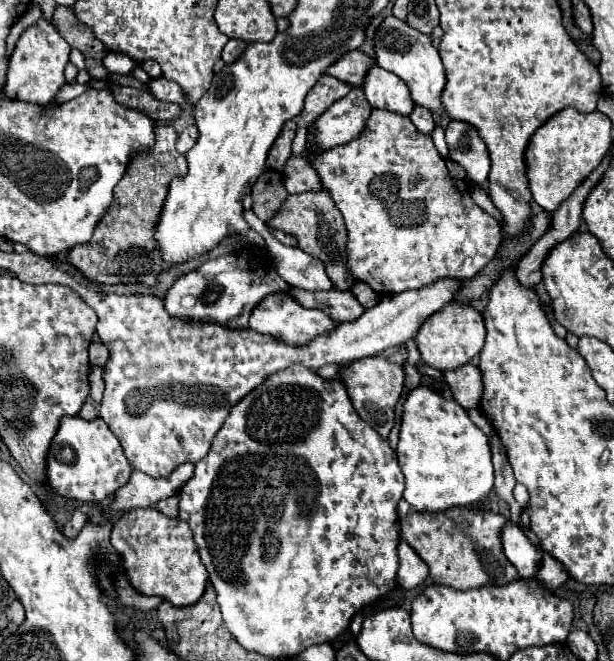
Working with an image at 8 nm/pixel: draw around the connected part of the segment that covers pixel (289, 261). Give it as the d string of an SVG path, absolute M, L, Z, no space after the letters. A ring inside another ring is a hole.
M244 210L244 220L250 224L250 228L254 228L256 232L260 232L266 240L268 252L276 264L278 274L294 288L302 288L302 290L332 290L334 284L328 278L322 262L310 254L306 254L300 248L290 248L280 244L268 230L266 224L252 212L252 210Z

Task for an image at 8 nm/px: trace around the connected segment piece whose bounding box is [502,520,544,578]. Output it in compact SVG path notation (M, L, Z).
M508 520L502 528L502 546L506 558L516 566L522 578L532 578L542 562L542 550L538 550L518 524Z

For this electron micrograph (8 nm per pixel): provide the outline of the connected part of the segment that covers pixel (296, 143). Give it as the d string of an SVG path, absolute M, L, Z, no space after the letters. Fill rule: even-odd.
M298 126L298 132L296 132L292 143L292 154L294 156L304 156L306 152L306 134L308 134L308 130L304 126Z

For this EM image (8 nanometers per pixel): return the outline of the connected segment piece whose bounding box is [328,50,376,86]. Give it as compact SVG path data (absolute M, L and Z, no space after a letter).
M354 50L354 52L342 56L342 58L336 62L336 66L332 66L328 72L330 72L330 74L336 74L336 78L340 78L340 80L350 82L352 86L362 86L364 76L368 74L368 70L370 70L374 64L376 64L374 58L366 56L366 54L360 52L360 50Z

